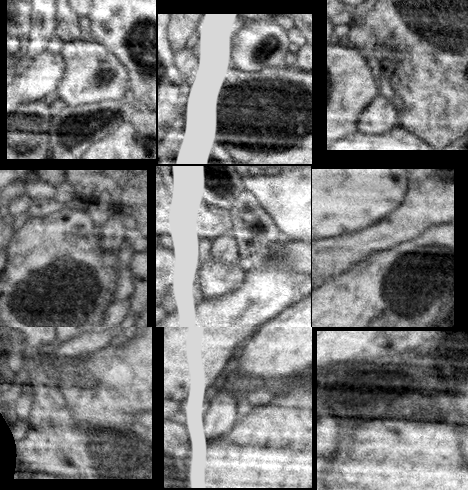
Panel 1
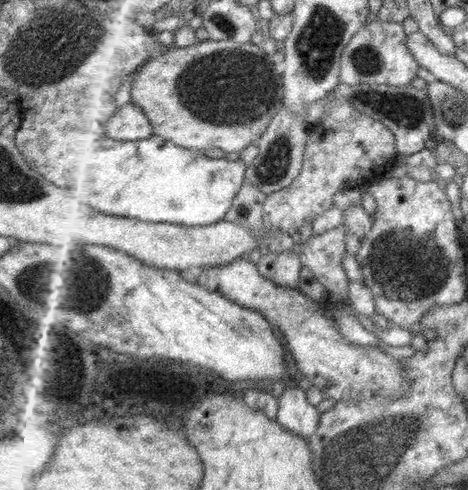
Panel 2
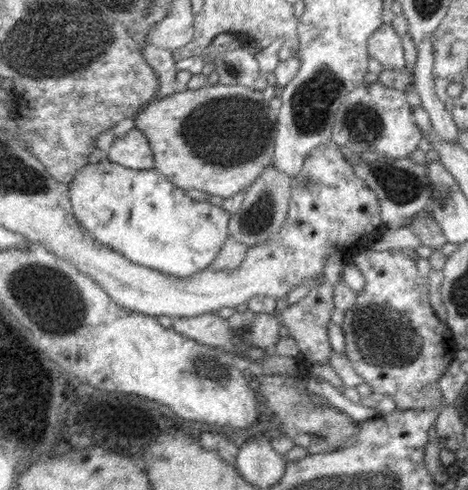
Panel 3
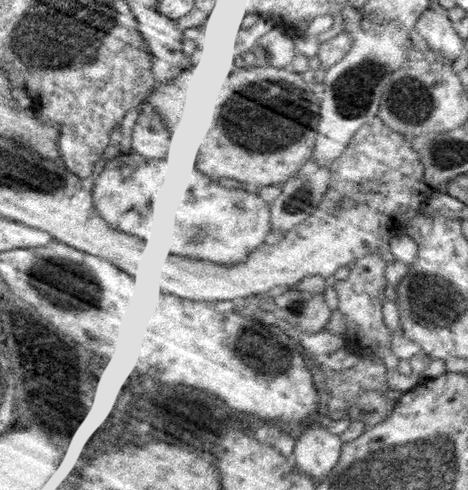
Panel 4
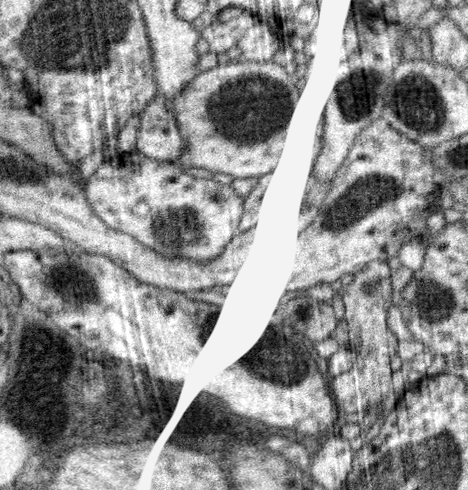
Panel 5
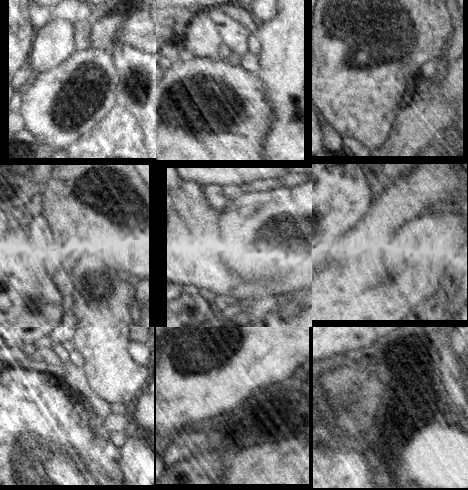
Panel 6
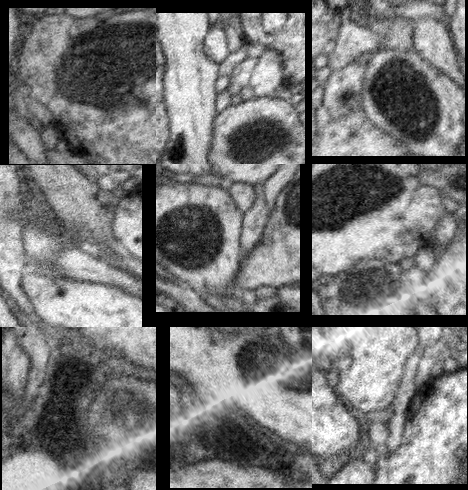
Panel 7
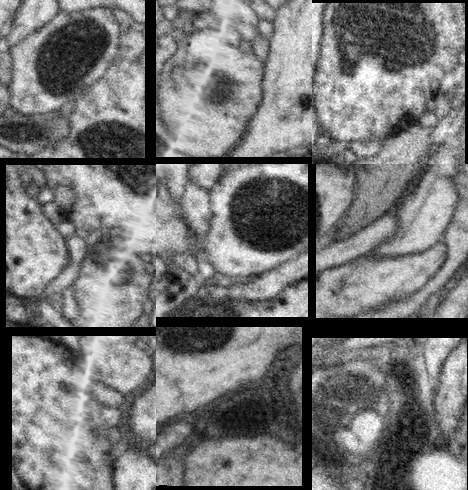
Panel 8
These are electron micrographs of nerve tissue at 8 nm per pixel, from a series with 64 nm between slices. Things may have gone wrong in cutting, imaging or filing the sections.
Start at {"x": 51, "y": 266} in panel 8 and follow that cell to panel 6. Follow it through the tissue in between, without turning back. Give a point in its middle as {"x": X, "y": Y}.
{"x": 24, "y": 306}

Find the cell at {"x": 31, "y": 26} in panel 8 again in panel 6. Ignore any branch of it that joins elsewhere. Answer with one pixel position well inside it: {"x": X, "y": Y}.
{"x": 54, "y": 43}

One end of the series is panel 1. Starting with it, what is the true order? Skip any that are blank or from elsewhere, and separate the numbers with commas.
1, 2, 3, 4, 5, 6, 7, 8

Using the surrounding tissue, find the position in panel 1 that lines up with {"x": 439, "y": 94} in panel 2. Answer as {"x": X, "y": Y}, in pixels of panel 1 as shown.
{"x": 33, "y": 120}

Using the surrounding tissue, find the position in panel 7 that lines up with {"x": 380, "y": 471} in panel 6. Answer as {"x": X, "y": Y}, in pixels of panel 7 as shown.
{"x": 108, "y": 487}

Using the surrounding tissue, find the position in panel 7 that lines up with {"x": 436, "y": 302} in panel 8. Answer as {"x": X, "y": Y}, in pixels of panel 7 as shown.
{"x": 44, "y": 329}

